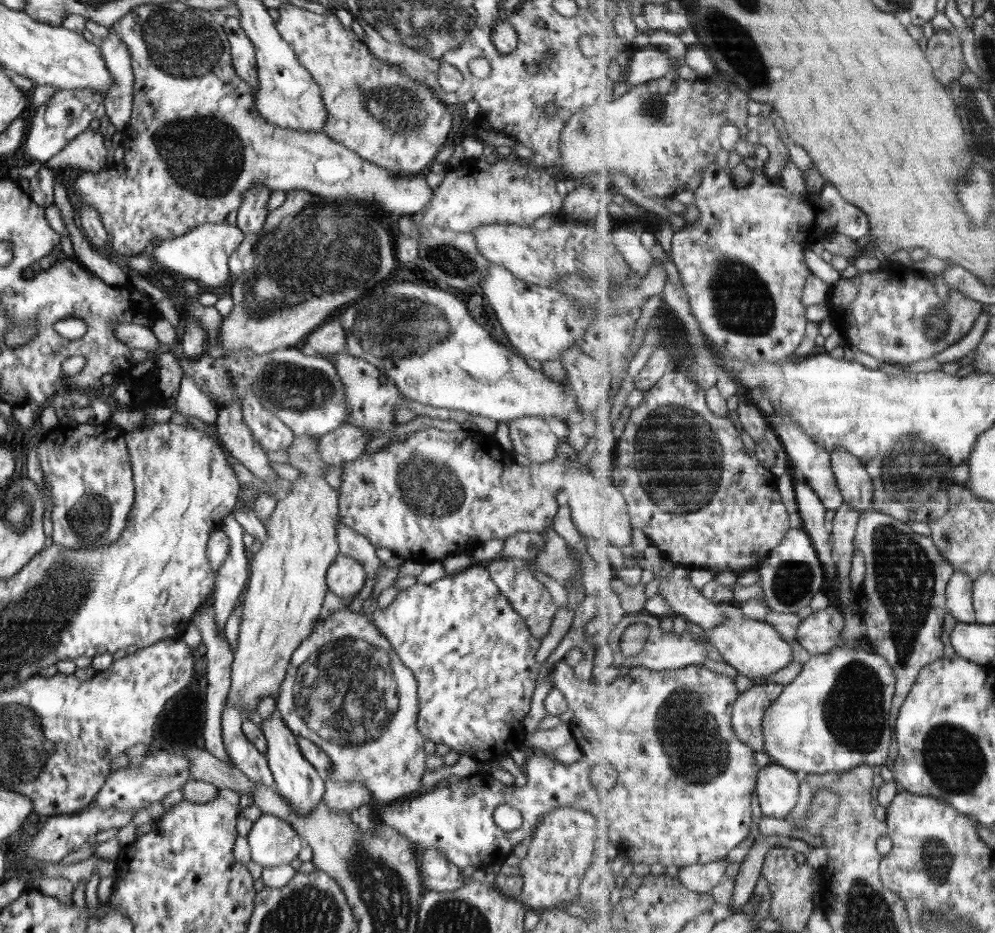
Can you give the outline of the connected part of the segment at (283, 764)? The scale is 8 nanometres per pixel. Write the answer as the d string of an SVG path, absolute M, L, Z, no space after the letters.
M274 712L272 718L262 722L261 732L267 741L266 759L270 770L274 777L274 789L286 797L286 801L290 801L292 809L294 809L299 816L309 816L312 811L316 810L316 805L323 800L325 791L325 779L321 774L304 758L298 745L296 735L294 735L280 719L276 716L278 712Z

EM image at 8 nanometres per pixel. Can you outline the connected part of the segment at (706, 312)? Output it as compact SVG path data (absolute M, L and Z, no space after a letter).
M717 161L712 162L711 165L708 166L707 176L704 178L703 185L695 191L696 205L702 214L694 224L687 224L684 230L675 234L673 249L672 252L670 252L670 256L677 264L681 273L681 279L690 296L692 313L699 320L700 328L705 333L709 342L712 342L721 350L728 351L738 359L764 359L782 362L782 360L786 360L786 358L788 359L790 356L796 355L800 346L804 345L804 338L807 338L809 326L811 325L809 306L806 306L806 302L804 302L804 290L806 290L806 286L808 286L808 278L810 278L810 274L814 274L813 269L808 265L808 259L806 258L806 253L810 248L810 244L837 233L847 235L857 241L860 238L864 238L864 236L870 235L873 225L871 217L866 213L866 210L849 202L842 194L842 191L834 184L828 184L826 189L819 193L808 190L806 193L802 193L802 195L792 195L792 193L783 188L780 183L776 182L776 179L763 174L762 168L758 168L754 171L755 176L753 181L746 187L738 188L736 182L734 182L733 175L730 174L729 167L721 168Z

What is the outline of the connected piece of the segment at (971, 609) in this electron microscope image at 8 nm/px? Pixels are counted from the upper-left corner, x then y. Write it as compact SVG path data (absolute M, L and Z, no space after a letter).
M957 569L949 586L949 610L962 622L978 623L975 605L974 577L964 569Z

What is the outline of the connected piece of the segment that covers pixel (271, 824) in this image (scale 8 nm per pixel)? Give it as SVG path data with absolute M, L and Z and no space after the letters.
M262 814L247 836L251 860L264 867L290 865L299 856L300 836L283 819Z

